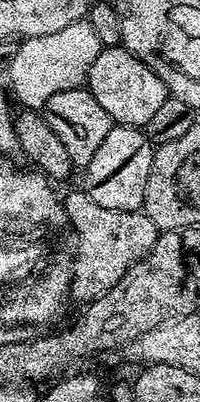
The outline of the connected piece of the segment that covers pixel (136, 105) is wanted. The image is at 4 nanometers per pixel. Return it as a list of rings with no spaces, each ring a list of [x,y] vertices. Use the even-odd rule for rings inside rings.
[[[124,45],[106,46],[99,52],[99,56],[95,56],[95,64],[91,64],[89,69],[87,88],[107,111],[107,116],[111,116],[119,126],[144,128],[147,120],[155,116],[156,110],[167,97],[163,80],[159,80],[159,76],[155,76],[155,72],[130,50],[126,50]]]

